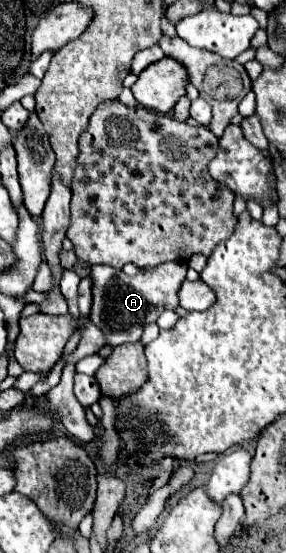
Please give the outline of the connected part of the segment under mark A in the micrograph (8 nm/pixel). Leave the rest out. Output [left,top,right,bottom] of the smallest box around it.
[89,261,187,345]

